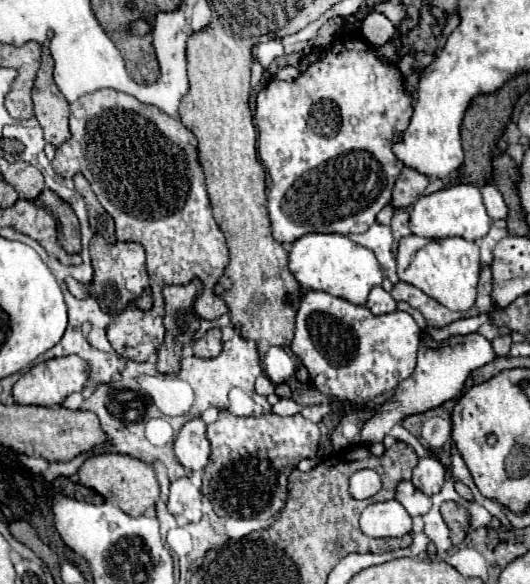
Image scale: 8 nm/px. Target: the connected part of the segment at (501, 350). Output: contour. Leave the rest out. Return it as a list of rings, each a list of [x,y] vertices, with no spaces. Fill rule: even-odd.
[[[502,335],[502,337],[492,339],[492,347],[494,347],[496,357],[506,357],[506,355],[508,355],[508,351],[510,351],[510,345],[512,345],[510,335]]]

